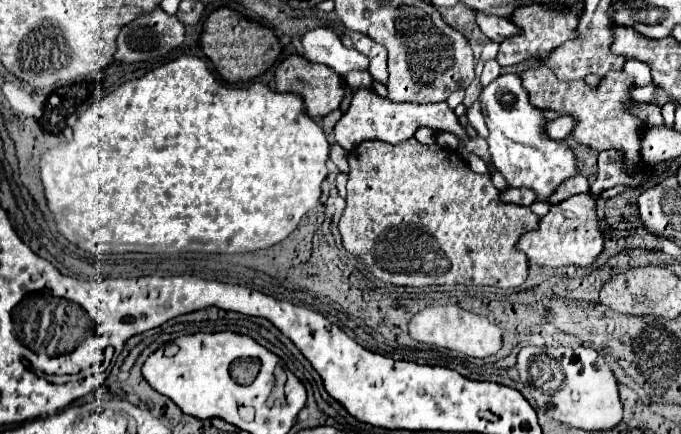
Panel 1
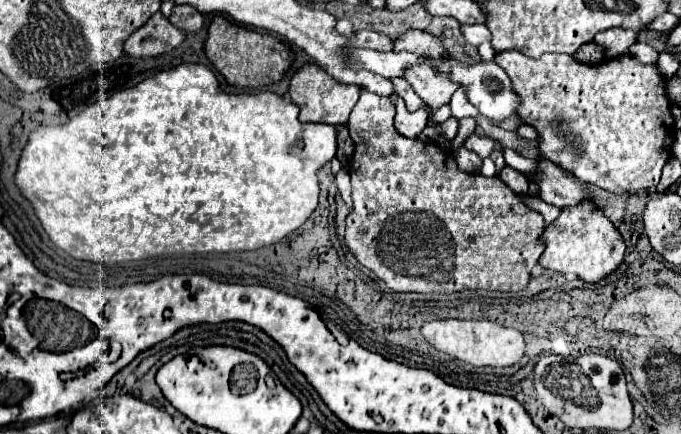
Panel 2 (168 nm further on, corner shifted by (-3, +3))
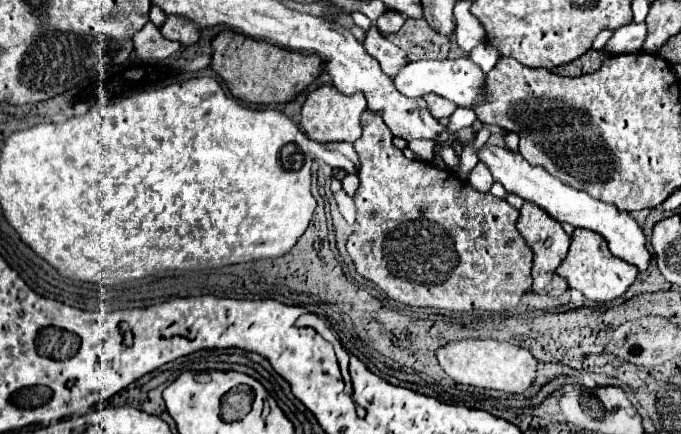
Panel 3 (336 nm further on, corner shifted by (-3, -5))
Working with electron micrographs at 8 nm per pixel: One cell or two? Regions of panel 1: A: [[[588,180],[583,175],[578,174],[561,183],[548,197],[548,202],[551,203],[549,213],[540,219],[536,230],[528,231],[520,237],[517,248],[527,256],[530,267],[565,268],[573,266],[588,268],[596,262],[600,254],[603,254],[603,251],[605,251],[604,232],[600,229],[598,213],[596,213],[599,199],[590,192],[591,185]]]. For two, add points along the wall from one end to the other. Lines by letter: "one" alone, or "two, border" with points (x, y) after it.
A: two, border (589, 192), (573, 194), (551, 205)

